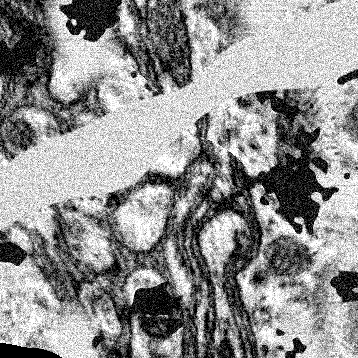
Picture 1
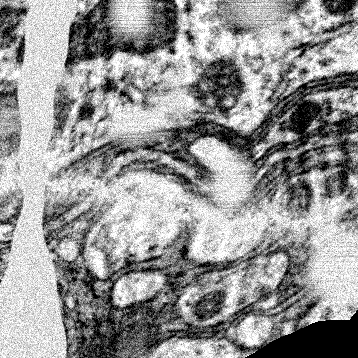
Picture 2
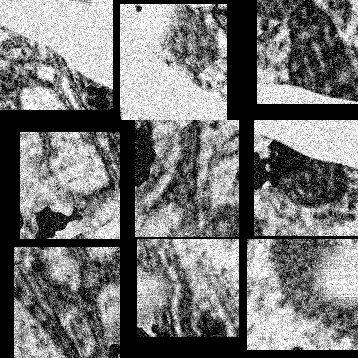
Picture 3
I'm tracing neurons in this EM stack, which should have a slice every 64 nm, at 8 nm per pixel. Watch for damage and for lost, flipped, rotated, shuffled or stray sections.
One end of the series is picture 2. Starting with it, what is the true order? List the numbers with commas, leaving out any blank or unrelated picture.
2, 3, 1

